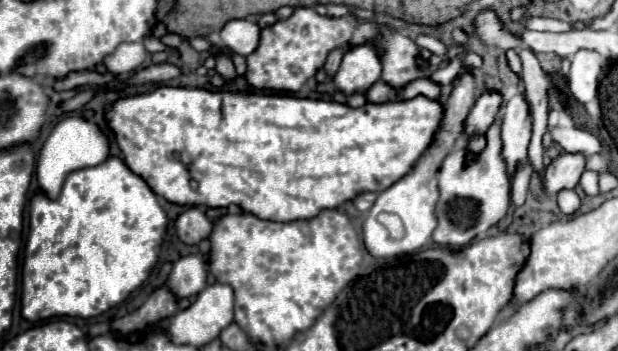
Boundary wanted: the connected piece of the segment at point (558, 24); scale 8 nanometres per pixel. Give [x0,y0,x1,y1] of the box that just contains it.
[524,17,572,32]

